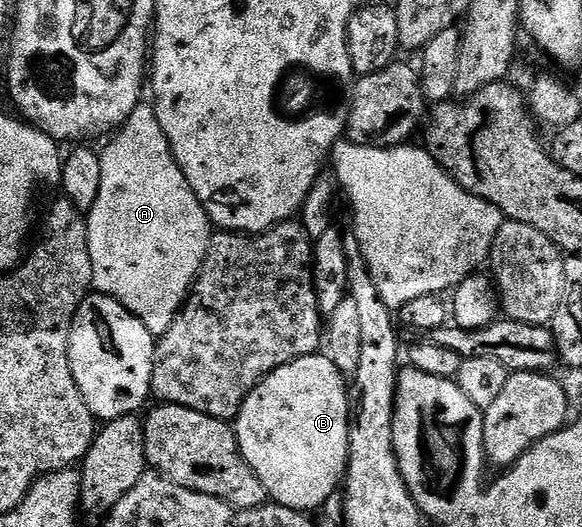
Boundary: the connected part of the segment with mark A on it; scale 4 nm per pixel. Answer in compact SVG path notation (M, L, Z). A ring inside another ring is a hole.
M141 104L134 110L127 121L114 131L113 137L110 139L104 150L101 150L99 159L101 160L101 192L97 192L97 204L93 204L91 210L86 211L87 219L87 243L89 244L89 256L93 260L93 280L92 287L98 293L109 296L113 300L117 300L124 306L130 314L137 316L137 320L141 322L156 336L161 336L173 324L173 320L178 316L183 308L183 303L187 301L187 295L195 281L199 277L199 269L203 266L203 258L207 255L207 247L209 245L209 219L206 209L199 197L191 191L191 185L185 180L185 176L181 172L181 168L177 164L177 160L171 151L169 140L165 136L165 132L161 128L161 124L155 115L155 107L151 104Z

